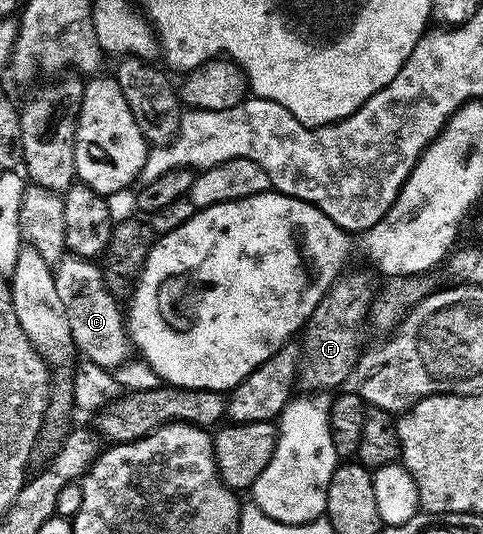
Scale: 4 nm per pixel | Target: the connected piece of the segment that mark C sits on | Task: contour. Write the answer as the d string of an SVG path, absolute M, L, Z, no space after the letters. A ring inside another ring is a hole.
M66 253L54 266L53 278L59 299L71 323L74 348L86 360L114 370L130 358L132 342L125 326L125 315L118 298L106 287L102 268L88 258ZM97 265L97 266L96 266Z

